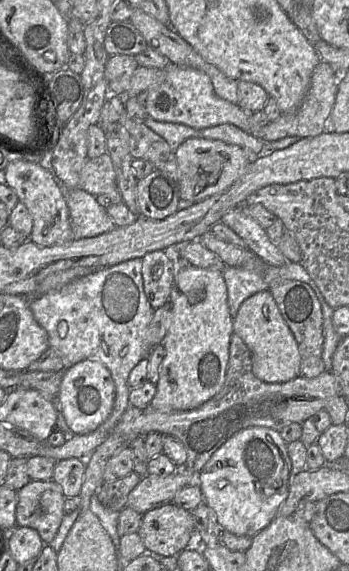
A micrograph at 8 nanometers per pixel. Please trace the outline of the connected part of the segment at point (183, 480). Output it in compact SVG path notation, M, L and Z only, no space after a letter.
M177 467L167 476L145 475L129 493L127 507L140 514L173 501L176 493L182 488L198 484L196 474L185 467Z

